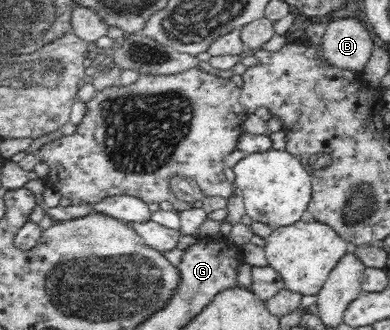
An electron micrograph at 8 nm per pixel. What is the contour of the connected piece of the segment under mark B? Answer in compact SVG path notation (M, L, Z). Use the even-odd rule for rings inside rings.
M359 17L332 20L322 36L322 55L327 64L360 73L370 60L374 40Z

